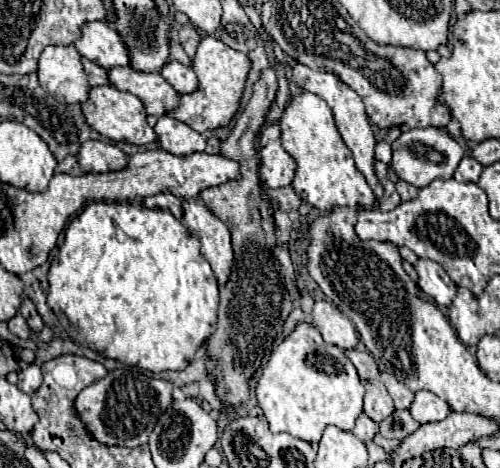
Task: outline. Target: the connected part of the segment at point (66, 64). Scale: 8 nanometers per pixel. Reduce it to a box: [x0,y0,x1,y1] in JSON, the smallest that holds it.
[39,44,89,104]

